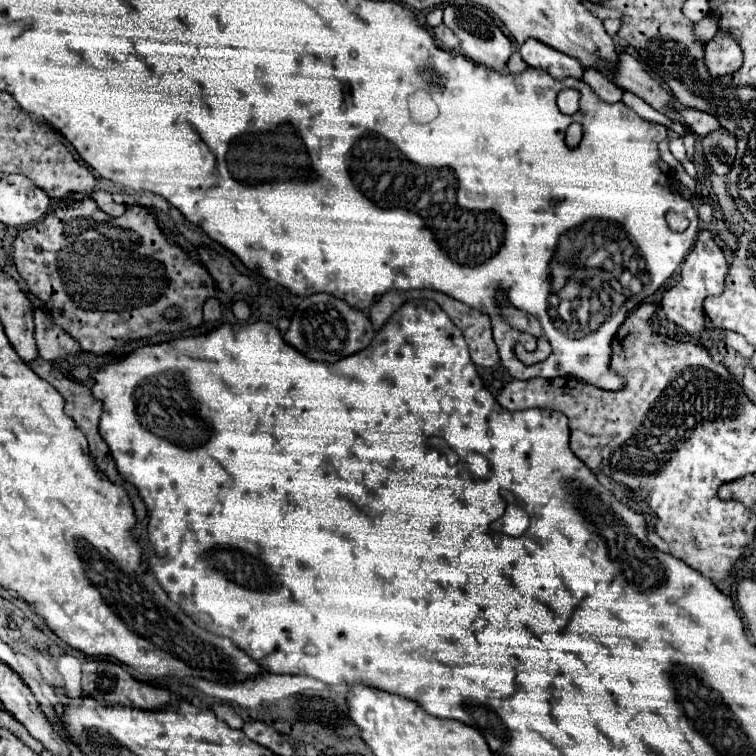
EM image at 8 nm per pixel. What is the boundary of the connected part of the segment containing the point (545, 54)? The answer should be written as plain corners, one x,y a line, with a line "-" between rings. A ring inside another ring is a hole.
534,38
526,40
520,46
520,54
528,66
546,70
552,78
566,78
566,76
582,78
582,74
584,74
584,66
578,60
574,60
572,56
566,56

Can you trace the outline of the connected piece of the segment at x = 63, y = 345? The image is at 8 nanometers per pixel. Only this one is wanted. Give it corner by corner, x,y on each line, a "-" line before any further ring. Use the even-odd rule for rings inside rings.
34,308
34,338
36,338
36,346
38,346
38,354
44,360
58,360
66,354
78,354
80,346
76,344
74,338
70,338
66,332
62,332
62,328
58,328
52,322
52,316
42,312
40,308

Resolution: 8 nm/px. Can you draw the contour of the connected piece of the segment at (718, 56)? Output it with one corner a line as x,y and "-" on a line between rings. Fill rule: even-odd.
716,34
714,40
706,44
704,62
710,76
714,78
724,74
734,74
742,66
742,50
732,36

